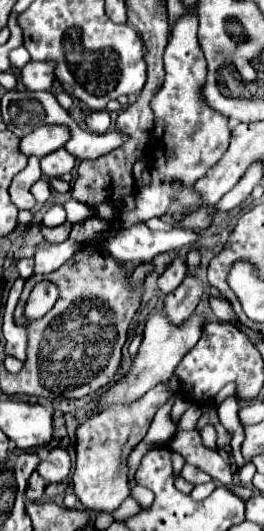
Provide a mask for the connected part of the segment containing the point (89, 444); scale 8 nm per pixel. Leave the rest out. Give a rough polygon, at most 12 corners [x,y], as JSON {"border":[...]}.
{"border":[[157,385],[79,425],[75,495],[97,513],[129,497],[129,453],[167,401]]}

